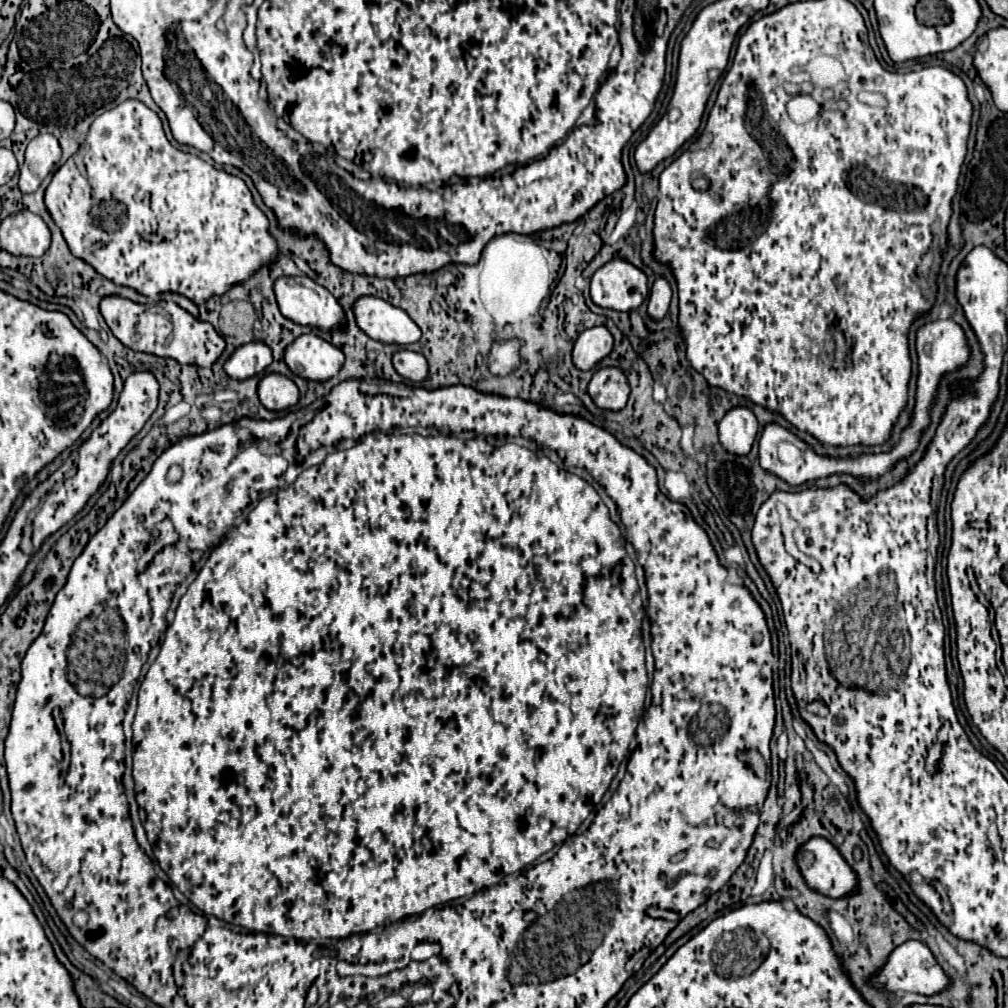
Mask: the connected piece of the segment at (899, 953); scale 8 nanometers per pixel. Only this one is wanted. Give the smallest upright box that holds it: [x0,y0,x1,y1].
[872,941,952,997]

